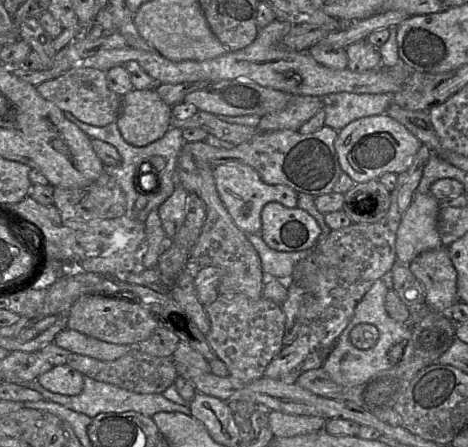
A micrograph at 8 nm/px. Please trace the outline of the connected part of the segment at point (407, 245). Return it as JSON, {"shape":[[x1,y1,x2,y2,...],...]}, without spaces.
{"shape":[[415,192,396,234,397,262,409,265,421,253,443,246,437,228,439,201,431,193]]}

